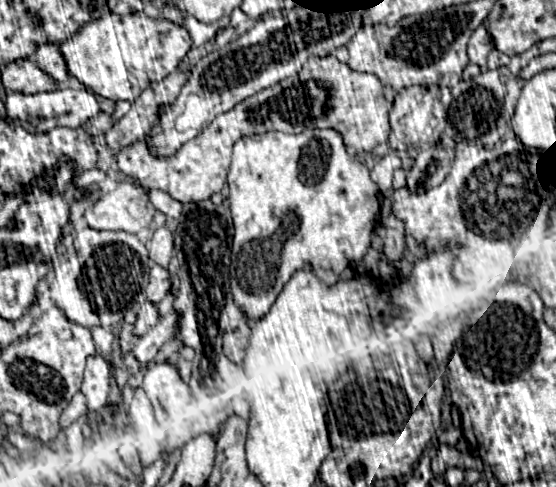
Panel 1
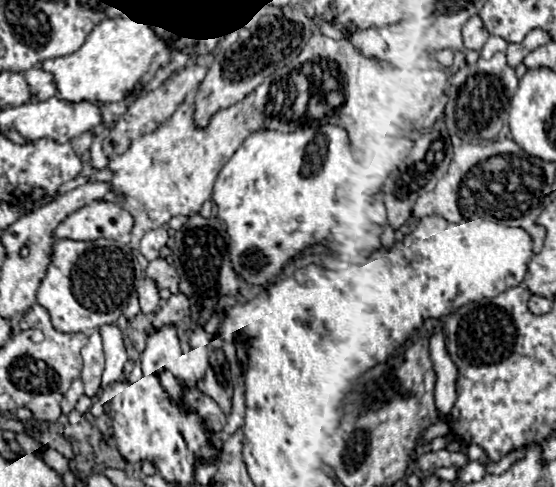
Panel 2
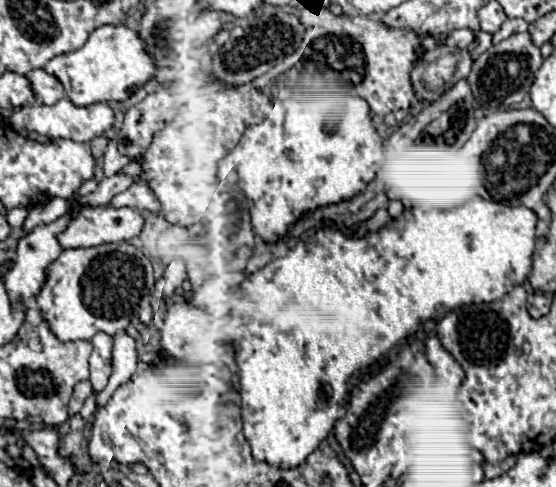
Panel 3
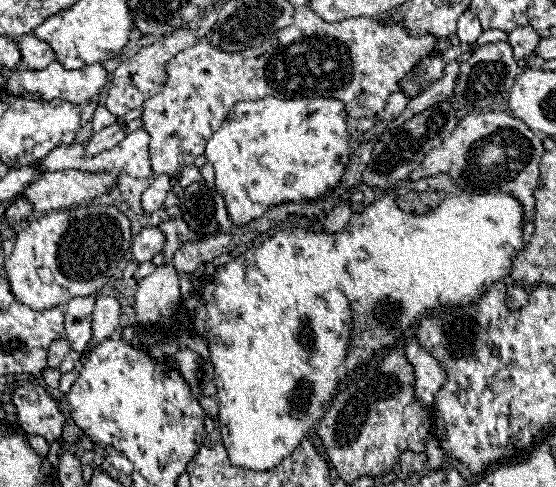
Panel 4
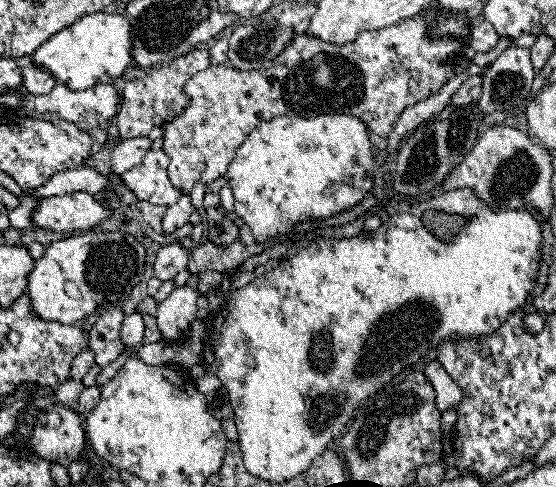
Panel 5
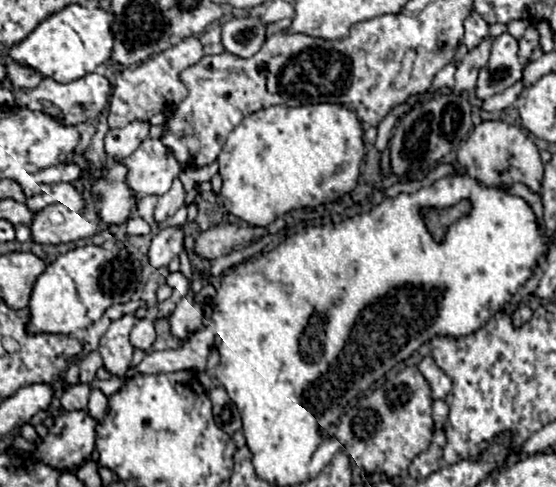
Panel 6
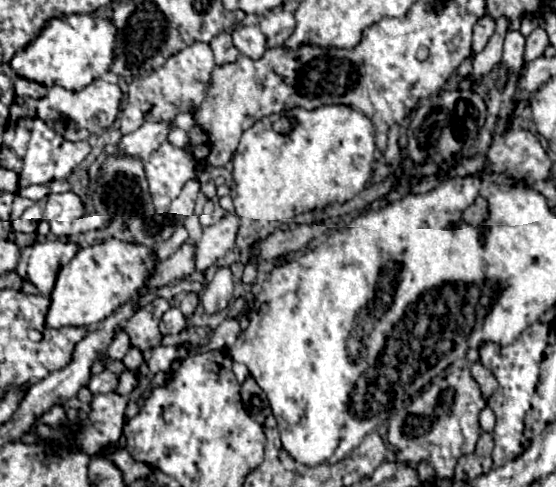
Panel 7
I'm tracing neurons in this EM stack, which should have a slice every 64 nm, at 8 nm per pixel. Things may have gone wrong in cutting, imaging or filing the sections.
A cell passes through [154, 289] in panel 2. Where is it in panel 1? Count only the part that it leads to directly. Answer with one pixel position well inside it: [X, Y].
[149, 317]

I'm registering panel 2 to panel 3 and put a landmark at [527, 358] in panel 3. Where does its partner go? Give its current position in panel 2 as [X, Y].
[526, 352]

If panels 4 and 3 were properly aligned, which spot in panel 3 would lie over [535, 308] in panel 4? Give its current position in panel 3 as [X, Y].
[555, 314]

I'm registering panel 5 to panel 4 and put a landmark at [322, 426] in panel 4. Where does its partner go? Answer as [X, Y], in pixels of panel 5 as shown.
[340, 444]

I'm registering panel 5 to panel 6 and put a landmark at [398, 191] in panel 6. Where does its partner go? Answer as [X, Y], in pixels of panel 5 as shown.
[407, 200]

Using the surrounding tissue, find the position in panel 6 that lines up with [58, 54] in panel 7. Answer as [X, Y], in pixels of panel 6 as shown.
[47, 46]

